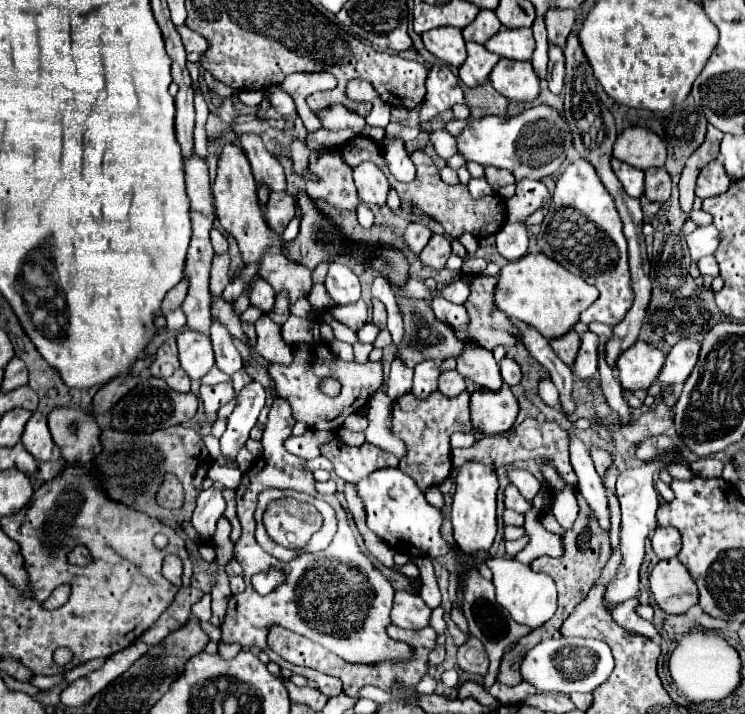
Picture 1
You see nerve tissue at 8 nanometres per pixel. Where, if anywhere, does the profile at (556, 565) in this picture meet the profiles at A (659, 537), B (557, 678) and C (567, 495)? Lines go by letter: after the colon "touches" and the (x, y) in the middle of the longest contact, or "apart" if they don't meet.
A: apart
B: touches (527, 651)
C: touches (558, 520)

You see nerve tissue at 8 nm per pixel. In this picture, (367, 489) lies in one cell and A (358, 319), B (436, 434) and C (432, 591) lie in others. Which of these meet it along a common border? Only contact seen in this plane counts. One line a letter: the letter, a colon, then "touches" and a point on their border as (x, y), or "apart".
A: apart
B: touches (412, 479)
C: touches (421, 555)

